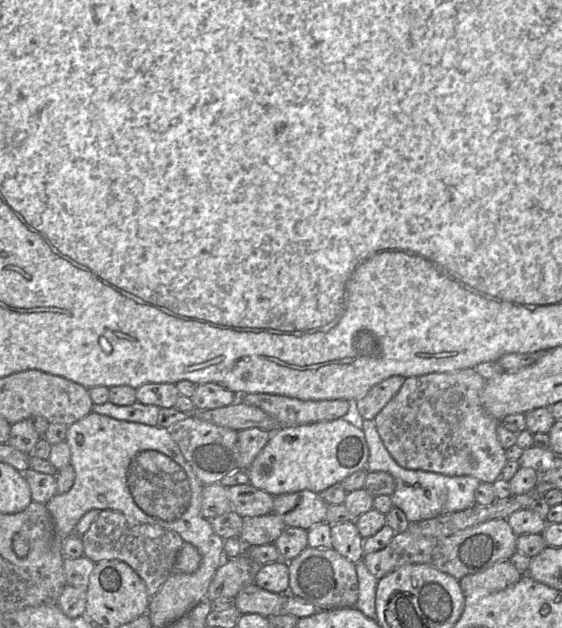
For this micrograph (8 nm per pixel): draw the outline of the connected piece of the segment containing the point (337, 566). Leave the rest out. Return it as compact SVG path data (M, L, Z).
M305 548L288 562L289 594L314 604L319 611L355 607L358 600L358 577L355 564L333 548Z

